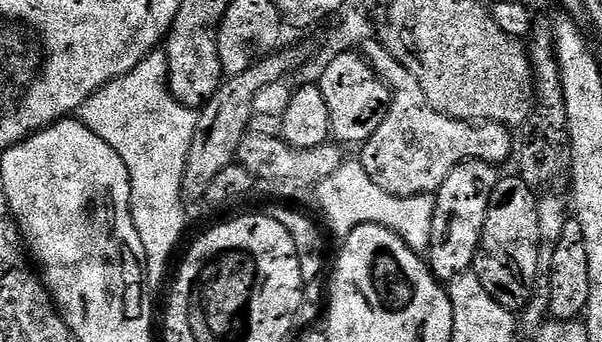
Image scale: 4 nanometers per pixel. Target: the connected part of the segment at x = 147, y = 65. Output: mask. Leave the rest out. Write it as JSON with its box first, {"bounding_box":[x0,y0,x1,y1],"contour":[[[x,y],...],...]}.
{"bounding_box":[78,48,197,287],"contour":[[[157,48],[141,62],[133,68],[129,74],[122,75],[120,78],[114,79],[112,82],[106,83],[99,90],[93,92],[90,97],[78,109],[78,117],[82,124],[86,124],[86,128],[90,128],[90,132],[94,132],[94,136],[102,136],[102,140],[106,140],[106,144],[110,144],[110,148],[114,148],[114,152],[118,152],[118,156],[122,156],[122,164],[126,164],[126,172],[130,172],[130,200],[132,201],[132,219],[134,220],[134,228],[138,228],[138,236],[142,240],[142,248],[144,249],[142,258],[146,263],[146,282],[149,287],[160,286],[164,282],[164,269],[168,266],[168,257],[172,254],[172,249],[180,242],[180,237],[184,234],[184,205],[186,199],[184,197],[184,173],[186,172],[186,160],[190,156],[190,144],[194,140],[194,128],[196,127],[197,111],[191,106],[183,106],[168,88],[168,56],[163,49]]]}

